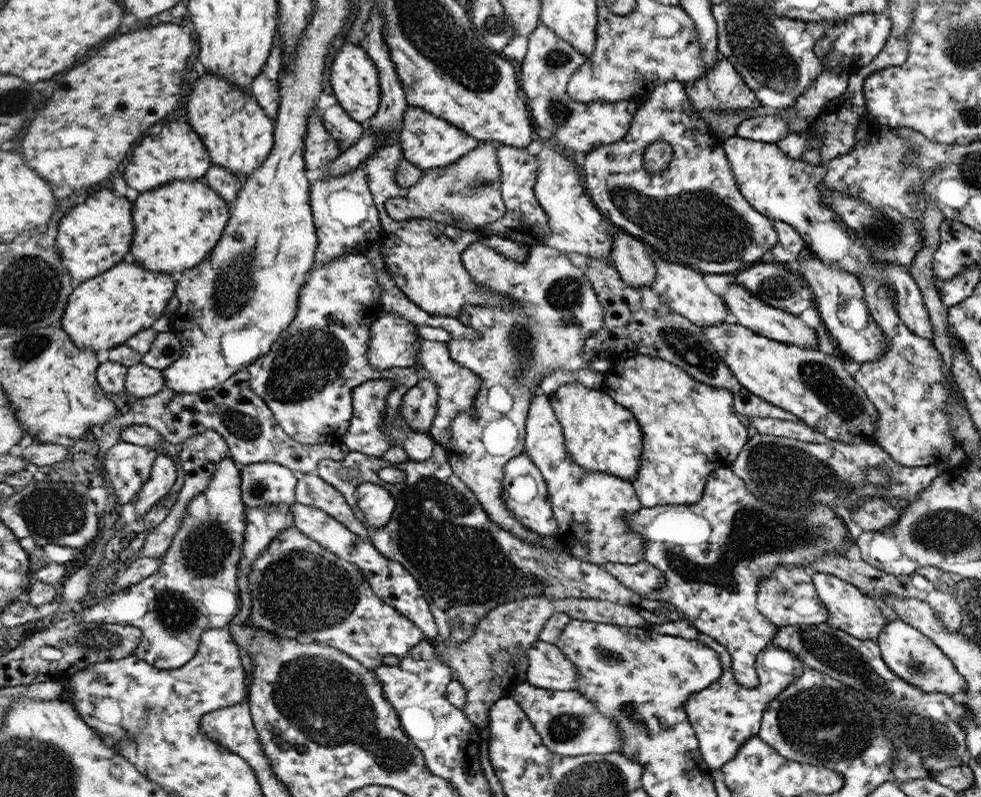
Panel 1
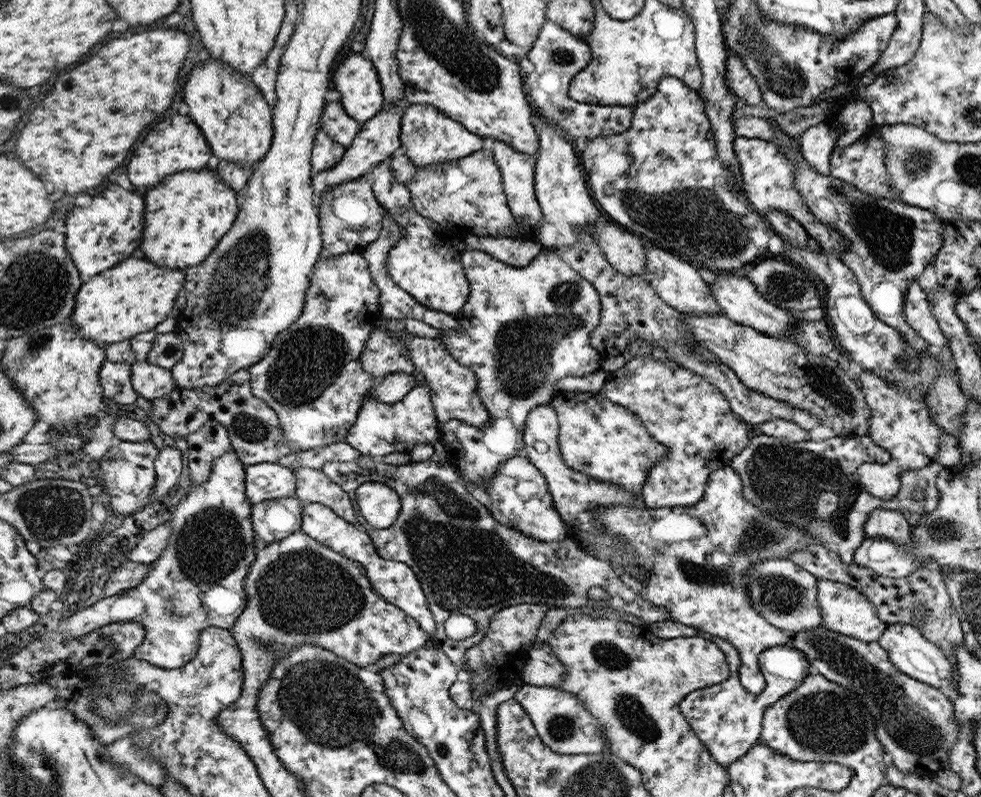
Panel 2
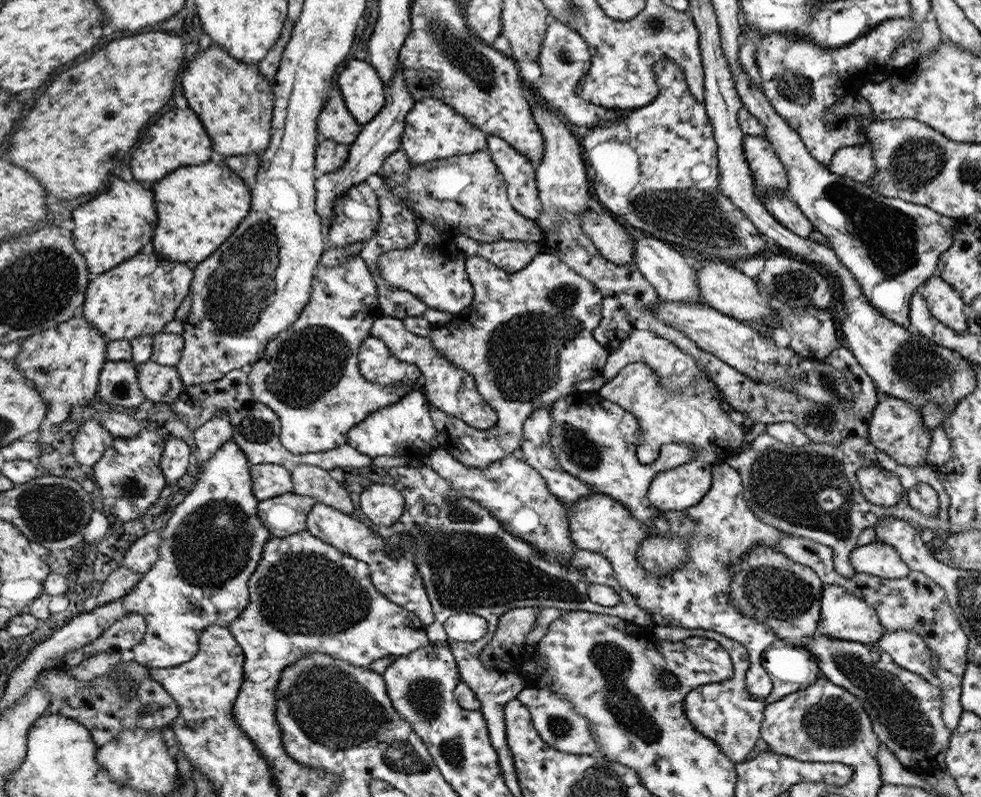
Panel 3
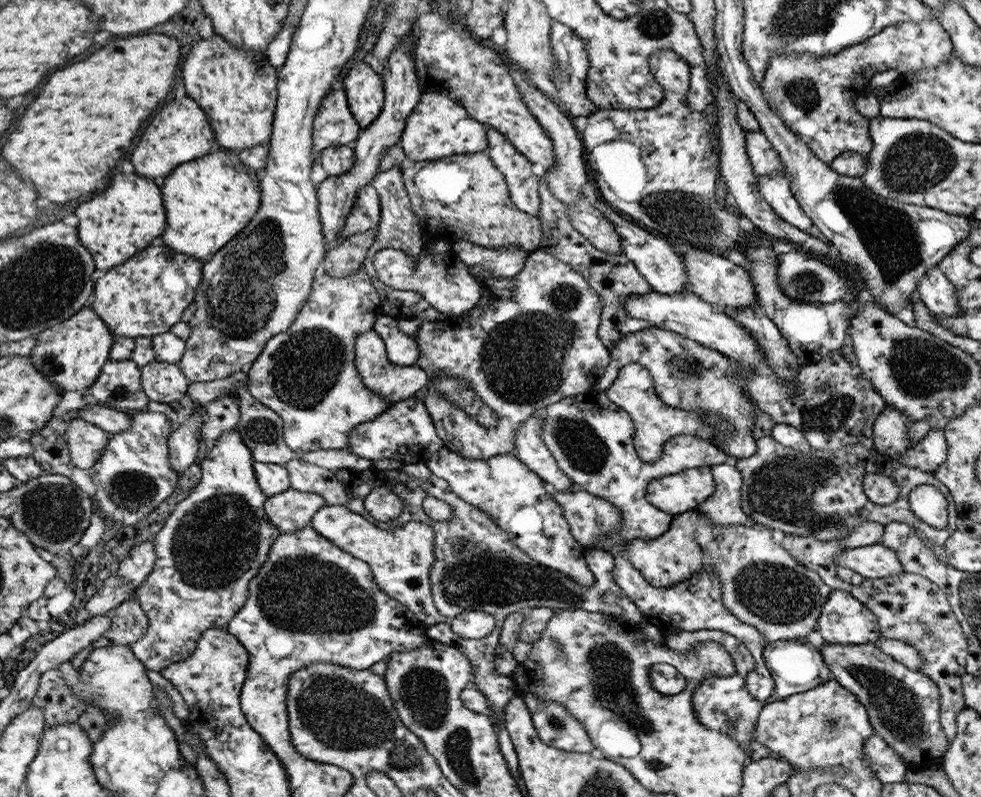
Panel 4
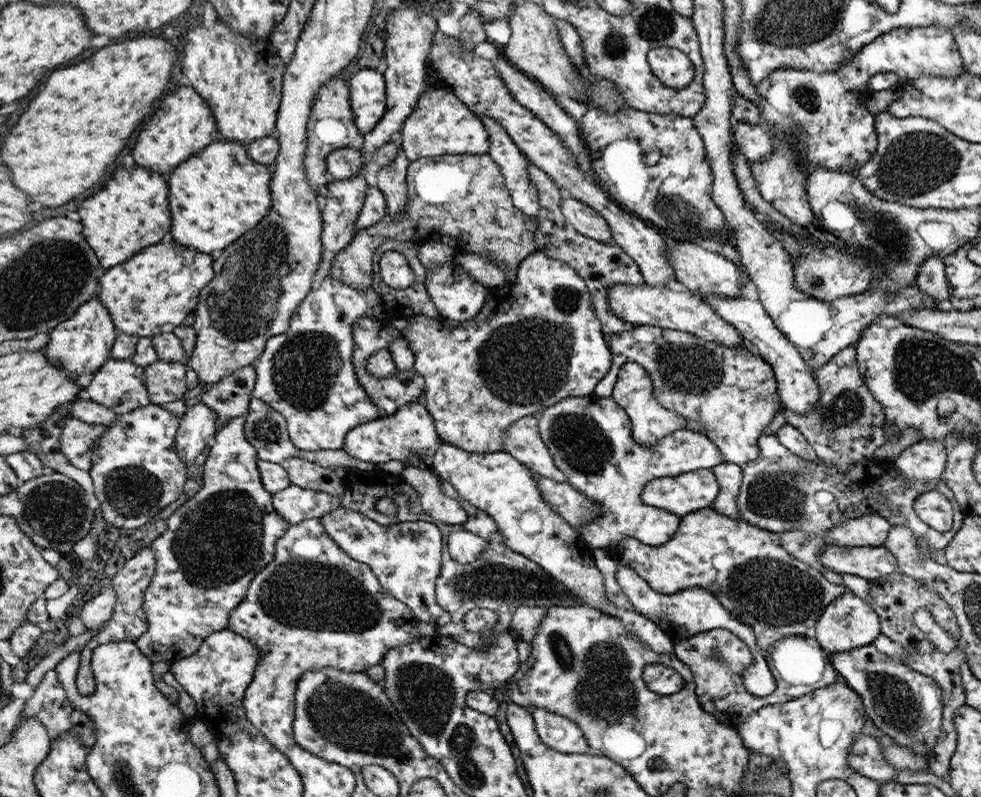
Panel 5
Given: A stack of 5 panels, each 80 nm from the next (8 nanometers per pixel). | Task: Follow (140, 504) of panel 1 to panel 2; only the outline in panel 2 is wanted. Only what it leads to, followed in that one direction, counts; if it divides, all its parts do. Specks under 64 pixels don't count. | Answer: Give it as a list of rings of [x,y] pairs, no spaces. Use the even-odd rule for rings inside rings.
[[[173,446],[161,449],[161,455],[157,460],[158,482],[152,496],[156,502],[170,495],[170,489],[176,486],[178,478],[182,476],[182,453]]]

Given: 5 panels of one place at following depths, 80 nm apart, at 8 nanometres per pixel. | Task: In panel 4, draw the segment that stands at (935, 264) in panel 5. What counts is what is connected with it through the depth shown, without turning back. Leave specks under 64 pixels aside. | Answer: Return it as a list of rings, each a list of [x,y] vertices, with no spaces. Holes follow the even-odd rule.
[[[938,265],[923,276],[917,292],[932,315],[958,316],[964,311],[956,298],[954,285],[946,278]]]

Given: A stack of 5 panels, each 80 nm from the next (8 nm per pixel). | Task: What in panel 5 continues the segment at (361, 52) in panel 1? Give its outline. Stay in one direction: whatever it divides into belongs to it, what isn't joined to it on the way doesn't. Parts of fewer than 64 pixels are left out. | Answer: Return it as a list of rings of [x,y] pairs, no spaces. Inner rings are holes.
[[[362,69],[348,80],[353,115],[363,135],[376,128],[388,107],[385,75],[374,69]]]

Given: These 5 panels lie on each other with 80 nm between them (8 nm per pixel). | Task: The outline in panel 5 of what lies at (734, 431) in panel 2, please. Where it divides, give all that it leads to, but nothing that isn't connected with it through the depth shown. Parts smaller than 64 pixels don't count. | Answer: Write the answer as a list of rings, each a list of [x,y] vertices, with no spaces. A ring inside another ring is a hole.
[[[626,363],[621,367],[618,379],[616,379],[616,386],[613,388],[612,398],[629,413],[633,423],[632,439],[644,448],[652,449],[665,436],[685,429],[689,421],[677,412],[667,409],[657,400],[656,394],[653,392],[652,374],[638,363]],[[698,469],[684,475],[654,479],[642,491],[642,501],[653,508],[665,509],[668,513],[676,513],[678,517],[690,515],[690,512],[701,511],[712,507],[720,495],[720,483],[711,469]]]

